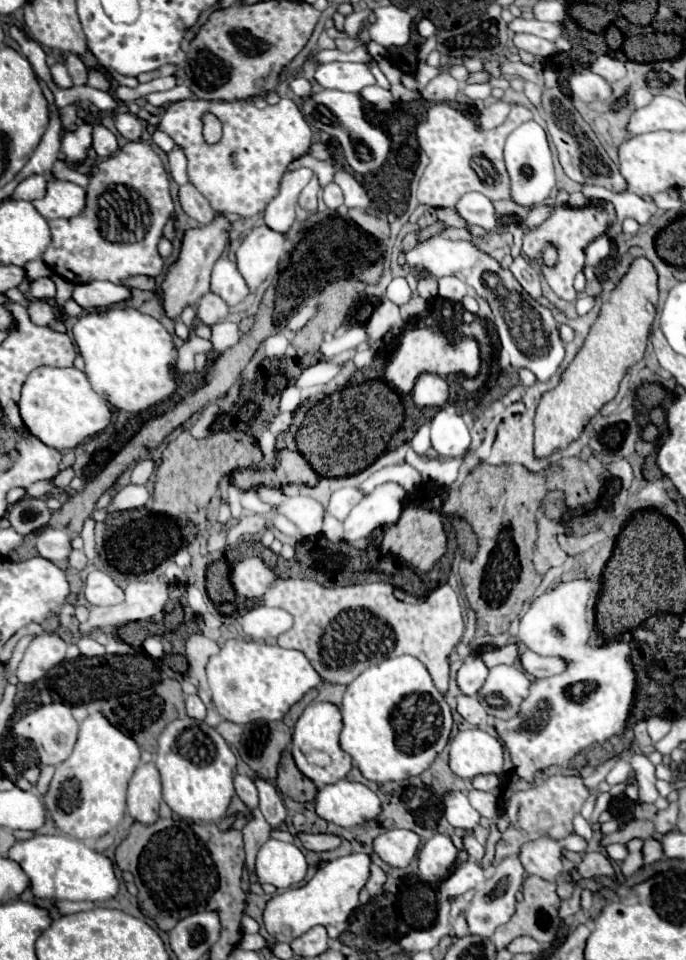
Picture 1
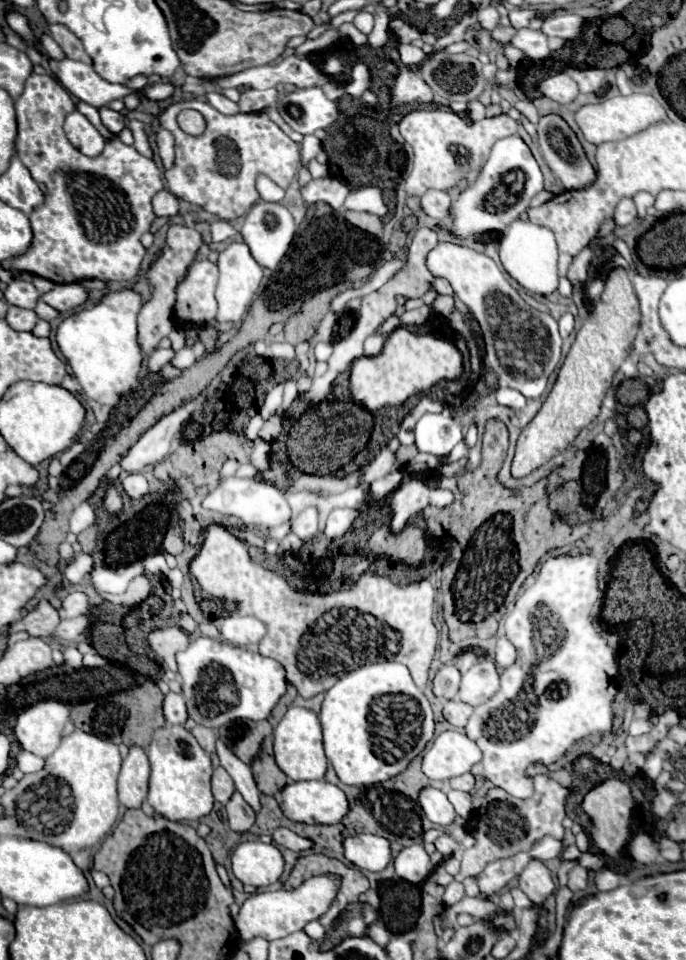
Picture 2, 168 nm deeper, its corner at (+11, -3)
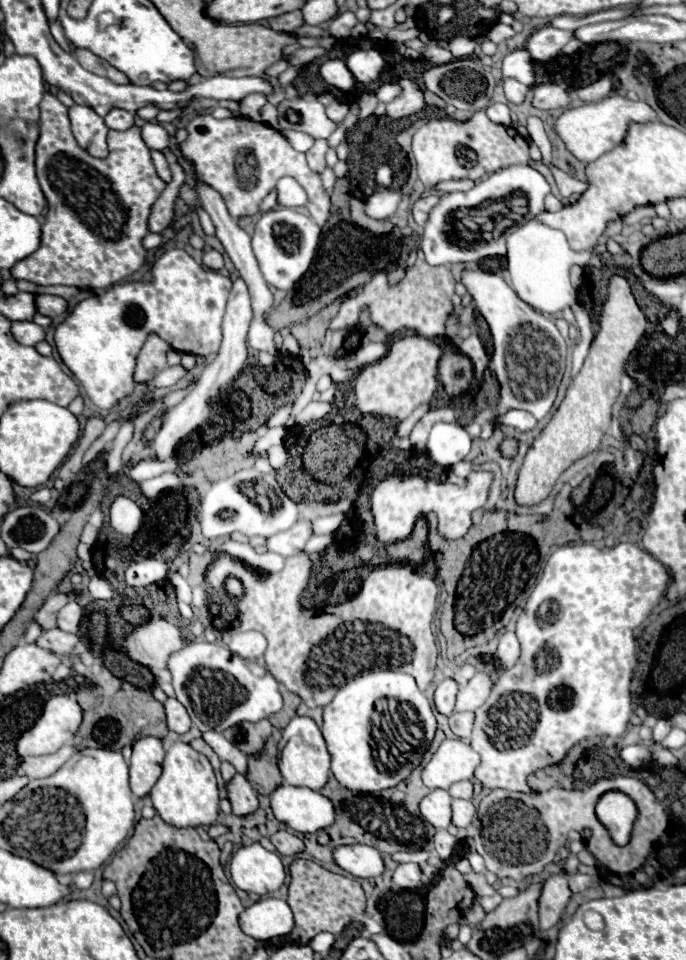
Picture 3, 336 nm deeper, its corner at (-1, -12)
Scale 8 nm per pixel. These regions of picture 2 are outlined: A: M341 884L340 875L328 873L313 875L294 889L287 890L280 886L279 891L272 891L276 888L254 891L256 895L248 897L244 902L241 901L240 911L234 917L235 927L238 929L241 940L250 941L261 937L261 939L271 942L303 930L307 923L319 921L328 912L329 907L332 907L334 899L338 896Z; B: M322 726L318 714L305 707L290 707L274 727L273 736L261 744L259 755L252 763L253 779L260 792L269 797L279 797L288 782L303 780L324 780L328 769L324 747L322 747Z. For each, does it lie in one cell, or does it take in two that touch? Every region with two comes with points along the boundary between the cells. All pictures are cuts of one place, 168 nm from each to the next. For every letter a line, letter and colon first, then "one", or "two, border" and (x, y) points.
A: one
B: two, border (273, 736), (272, 755), (275, 763), (290, 780)

